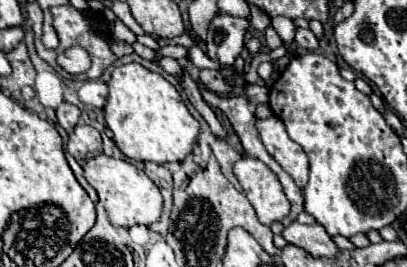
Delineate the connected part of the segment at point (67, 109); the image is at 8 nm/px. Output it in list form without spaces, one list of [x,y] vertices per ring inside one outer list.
[[[61,103],[57,107],[57,121],[65,131],[73,129],[79,123],[79,117],[81,117],[81,111],[71,103]]]

